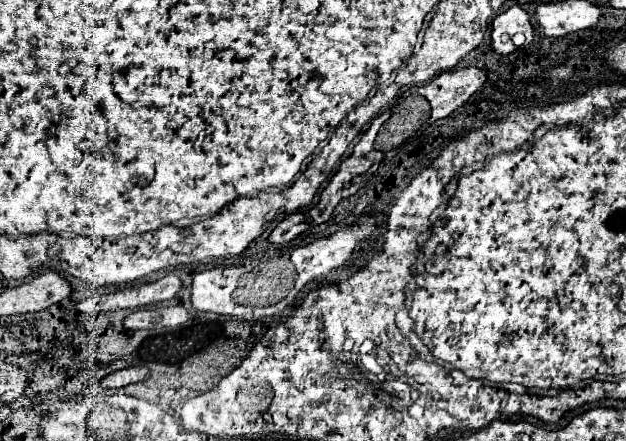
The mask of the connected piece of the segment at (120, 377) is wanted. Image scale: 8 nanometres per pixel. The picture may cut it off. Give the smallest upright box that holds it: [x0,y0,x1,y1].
[103,366,149,388]

